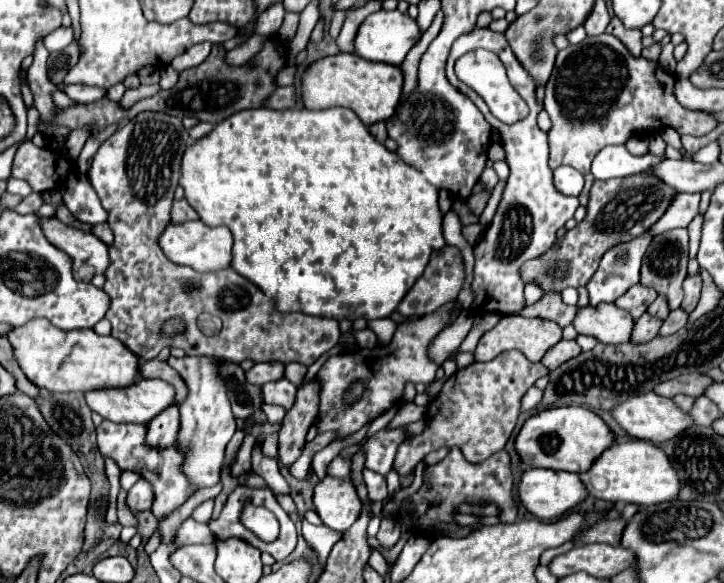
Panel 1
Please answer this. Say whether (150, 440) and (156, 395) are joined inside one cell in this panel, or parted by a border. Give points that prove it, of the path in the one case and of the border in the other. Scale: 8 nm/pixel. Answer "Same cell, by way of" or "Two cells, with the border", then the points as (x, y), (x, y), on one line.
Two cells, with the border (147, 425), (151, 423), (151, 420), (155, 419), (155, 416), (158, 416), (161, 412), (167, 411), (167, 408), (170, 408), (172, 405), (178, 405)

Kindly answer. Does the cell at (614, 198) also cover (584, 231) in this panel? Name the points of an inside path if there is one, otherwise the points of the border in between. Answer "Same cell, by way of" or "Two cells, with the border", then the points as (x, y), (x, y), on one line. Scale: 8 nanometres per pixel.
Same cell, by way of (593, 229)

